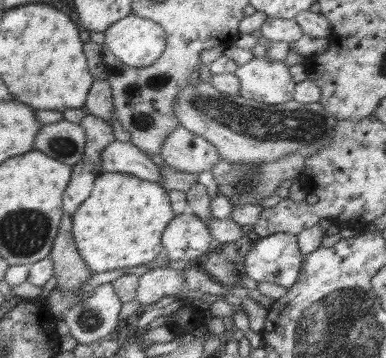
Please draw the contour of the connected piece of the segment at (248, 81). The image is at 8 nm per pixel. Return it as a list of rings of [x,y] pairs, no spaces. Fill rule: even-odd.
[[[268,56],[255,58],[238,66],[239,94],[248,100],[266,104],[282,104],[295,95],[294,80],[285,63]]]

